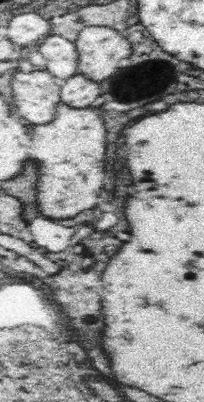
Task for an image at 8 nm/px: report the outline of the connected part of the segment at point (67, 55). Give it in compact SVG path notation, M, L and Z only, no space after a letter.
M50 34L40 42L40 46L36 50L46 60L44 70L54 74L54 78L68 80L70 76L76 74L76 70L78 70L78 50L76 50L76 44L70 42L68 38L58 36L58 34Z

